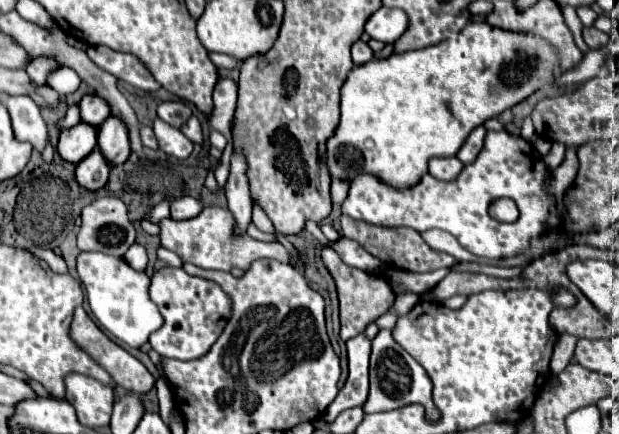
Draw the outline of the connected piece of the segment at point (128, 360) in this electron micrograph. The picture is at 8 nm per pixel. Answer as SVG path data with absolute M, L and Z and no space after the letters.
M78 307L74 311L74 319L72 319L72 325L70 325L70 339L76 341L78 347L82 347L82 351L86 351L100 367L104 367L110 377L120 385L124 387L126 391L132 391L136 395L142 395L142 393L148 393L152 387L154 387L154 377L150 375L150 371L136 359L132 357L128 351L124 351L122 347L118 347L114 341L110 341L98 327L96 323L88 317L88 313Z

